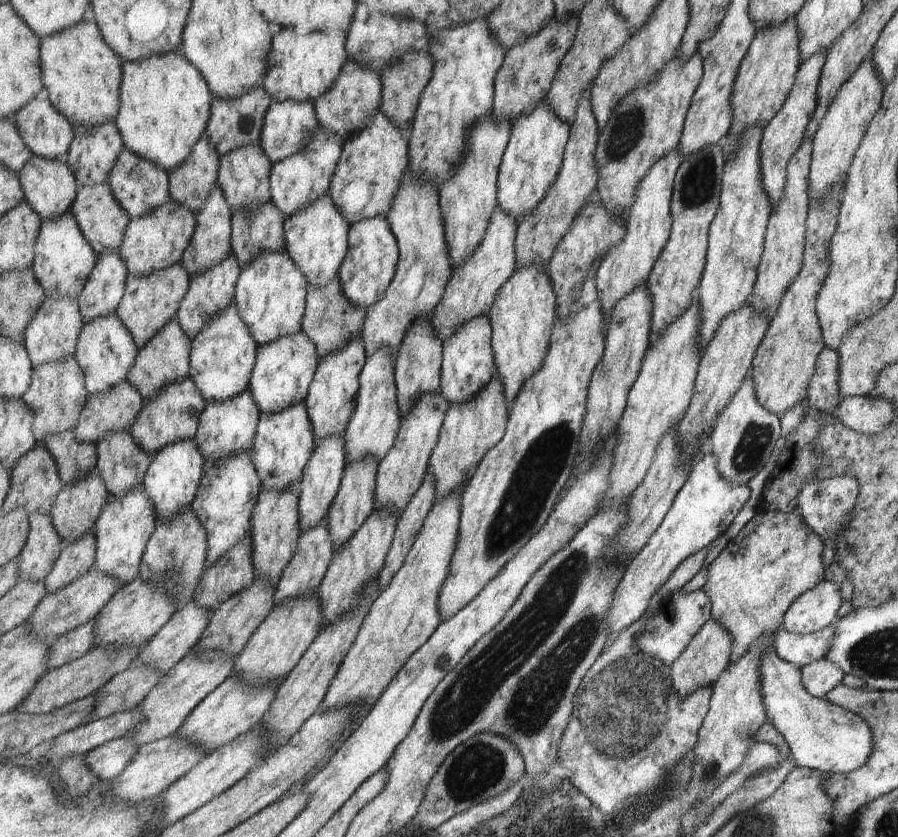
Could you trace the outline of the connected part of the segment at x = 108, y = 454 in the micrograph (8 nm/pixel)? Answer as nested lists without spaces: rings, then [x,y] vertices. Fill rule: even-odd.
[[[127,430],[109,432],[107,436],[97,442],[97,445],[99,476],[103,478],[103,482],[107,485],[107,492],[110,492],[113,500],[121,500],[123,496],[127,496],[127,492],[131,492],[133,488],[139,488],[139,484],[144,485],[147,471],[154,456],[147,450],[143,450],[135,442],[135,437],[131,436],[130,432],[127,432]]]

